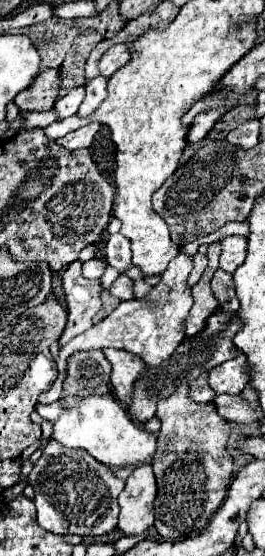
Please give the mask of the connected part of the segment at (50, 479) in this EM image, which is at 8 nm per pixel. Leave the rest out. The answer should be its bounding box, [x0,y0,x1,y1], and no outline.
[29,438,125,536]

